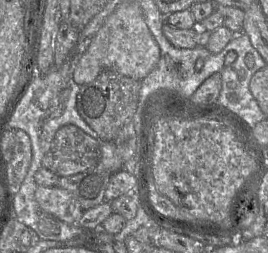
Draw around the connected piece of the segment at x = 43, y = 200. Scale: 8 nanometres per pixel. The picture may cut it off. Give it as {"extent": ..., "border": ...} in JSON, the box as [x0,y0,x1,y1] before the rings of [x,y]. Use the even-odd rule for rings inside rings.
{"extent":[35,186,84,224],"border":[[[38,186],[35,199],[43,211],[67,224],[78,224],[84,213],[76,197],[58,186]]]}

